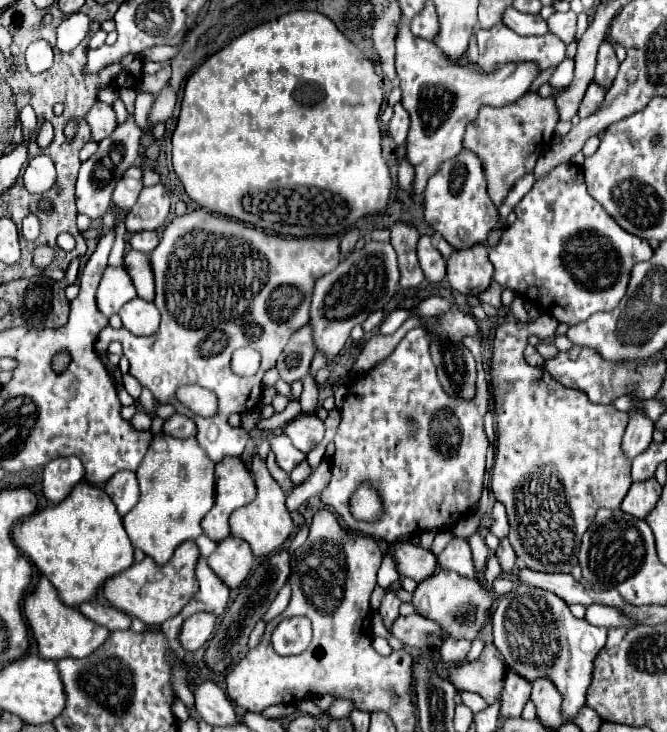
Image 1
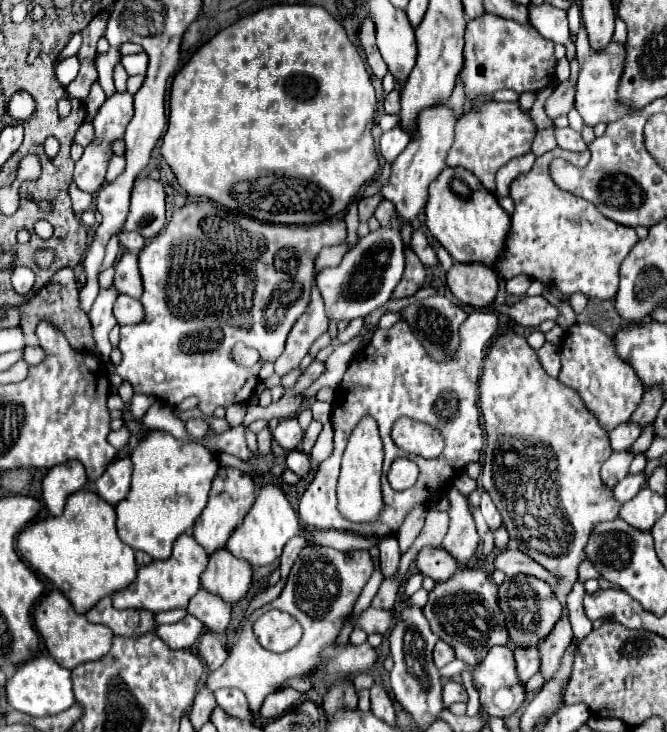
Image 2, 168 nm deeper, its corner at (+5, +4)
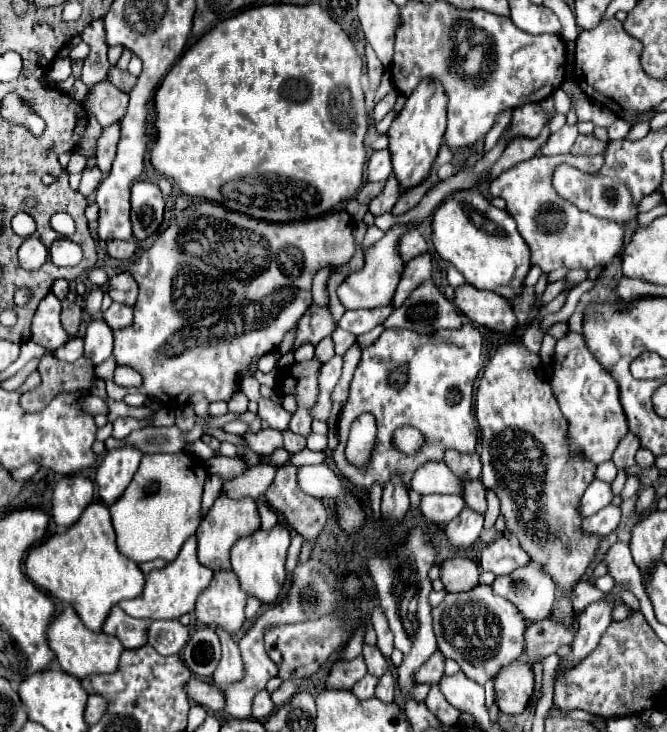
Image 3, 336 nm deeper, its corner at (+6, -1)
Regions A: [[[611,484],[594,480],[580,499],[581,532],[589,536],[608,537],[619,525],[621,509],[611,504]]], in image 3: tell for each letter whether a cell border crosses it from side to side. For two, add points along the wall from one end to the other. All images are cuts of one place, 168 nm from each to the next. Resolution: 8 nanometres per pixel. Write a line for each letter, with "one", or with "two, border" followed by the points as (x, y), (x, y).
A: two, border (610, 504), (606, 504), (594, 514), (582, 518)

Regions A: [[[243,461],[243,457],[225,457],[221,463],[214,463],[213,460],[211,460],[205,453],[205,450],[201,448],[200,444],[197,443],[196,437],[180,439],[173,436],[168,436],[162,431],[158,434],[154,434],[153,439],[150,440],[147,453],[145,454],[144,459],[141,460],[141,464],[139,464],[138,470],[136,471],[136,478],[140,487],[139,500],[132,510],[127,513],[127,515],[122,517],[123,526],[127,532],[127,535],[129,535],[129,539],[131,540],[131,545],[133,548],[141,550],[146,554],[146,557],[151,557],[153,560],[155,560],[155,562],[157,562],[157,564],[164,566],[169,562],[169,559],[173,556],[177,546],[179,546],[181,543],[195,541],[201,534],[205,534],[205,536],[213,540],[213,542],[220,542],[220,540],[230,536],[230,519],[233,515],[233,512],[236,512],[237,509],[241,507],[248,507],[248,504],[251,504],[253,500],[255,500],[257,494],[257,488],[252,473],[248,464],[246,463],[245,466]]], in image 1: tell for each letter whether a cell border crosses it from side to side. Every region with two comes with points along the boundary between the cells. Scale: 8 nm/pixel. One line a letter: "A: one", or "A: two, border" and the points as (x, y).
A: two, border (216, 463), (213, 470), (214, 500), (200, 521), (202, 533)

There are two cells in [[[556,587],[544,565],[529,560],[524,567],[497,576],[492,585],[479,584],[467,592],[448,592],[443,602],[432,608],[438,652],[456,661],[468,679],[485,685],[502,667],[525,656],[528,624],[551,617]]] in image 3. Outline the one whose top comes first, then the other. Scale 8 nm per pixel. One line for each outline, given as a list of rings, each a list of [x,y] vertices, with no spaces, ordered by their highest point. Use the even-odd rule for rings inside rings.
[[[529,560],[527,565],[515,569],[512,573],[497,576],[490,586],[494,595],[511,601],[511,604],[519,609],[520,614],[524,615],[524,620],[527,620],[528,623],[535,623],[551,617],[557,584],[547,574],[544,565],[539,562]]]
[[[479,584],[479,586],[475,586],[475,589],[467,592],[448,592],[443,602],[432,608],[432,620],[438,652],[443,653],[444,657],[456,661],[461,672],[478,685],[485,685],[489,679],[497,676],[502,667],[525,656],[525,632],[529,623],[524,620],[524,615],[520,614],[519,609],[512,605],[511,601],[494,595],[490,585]]]

